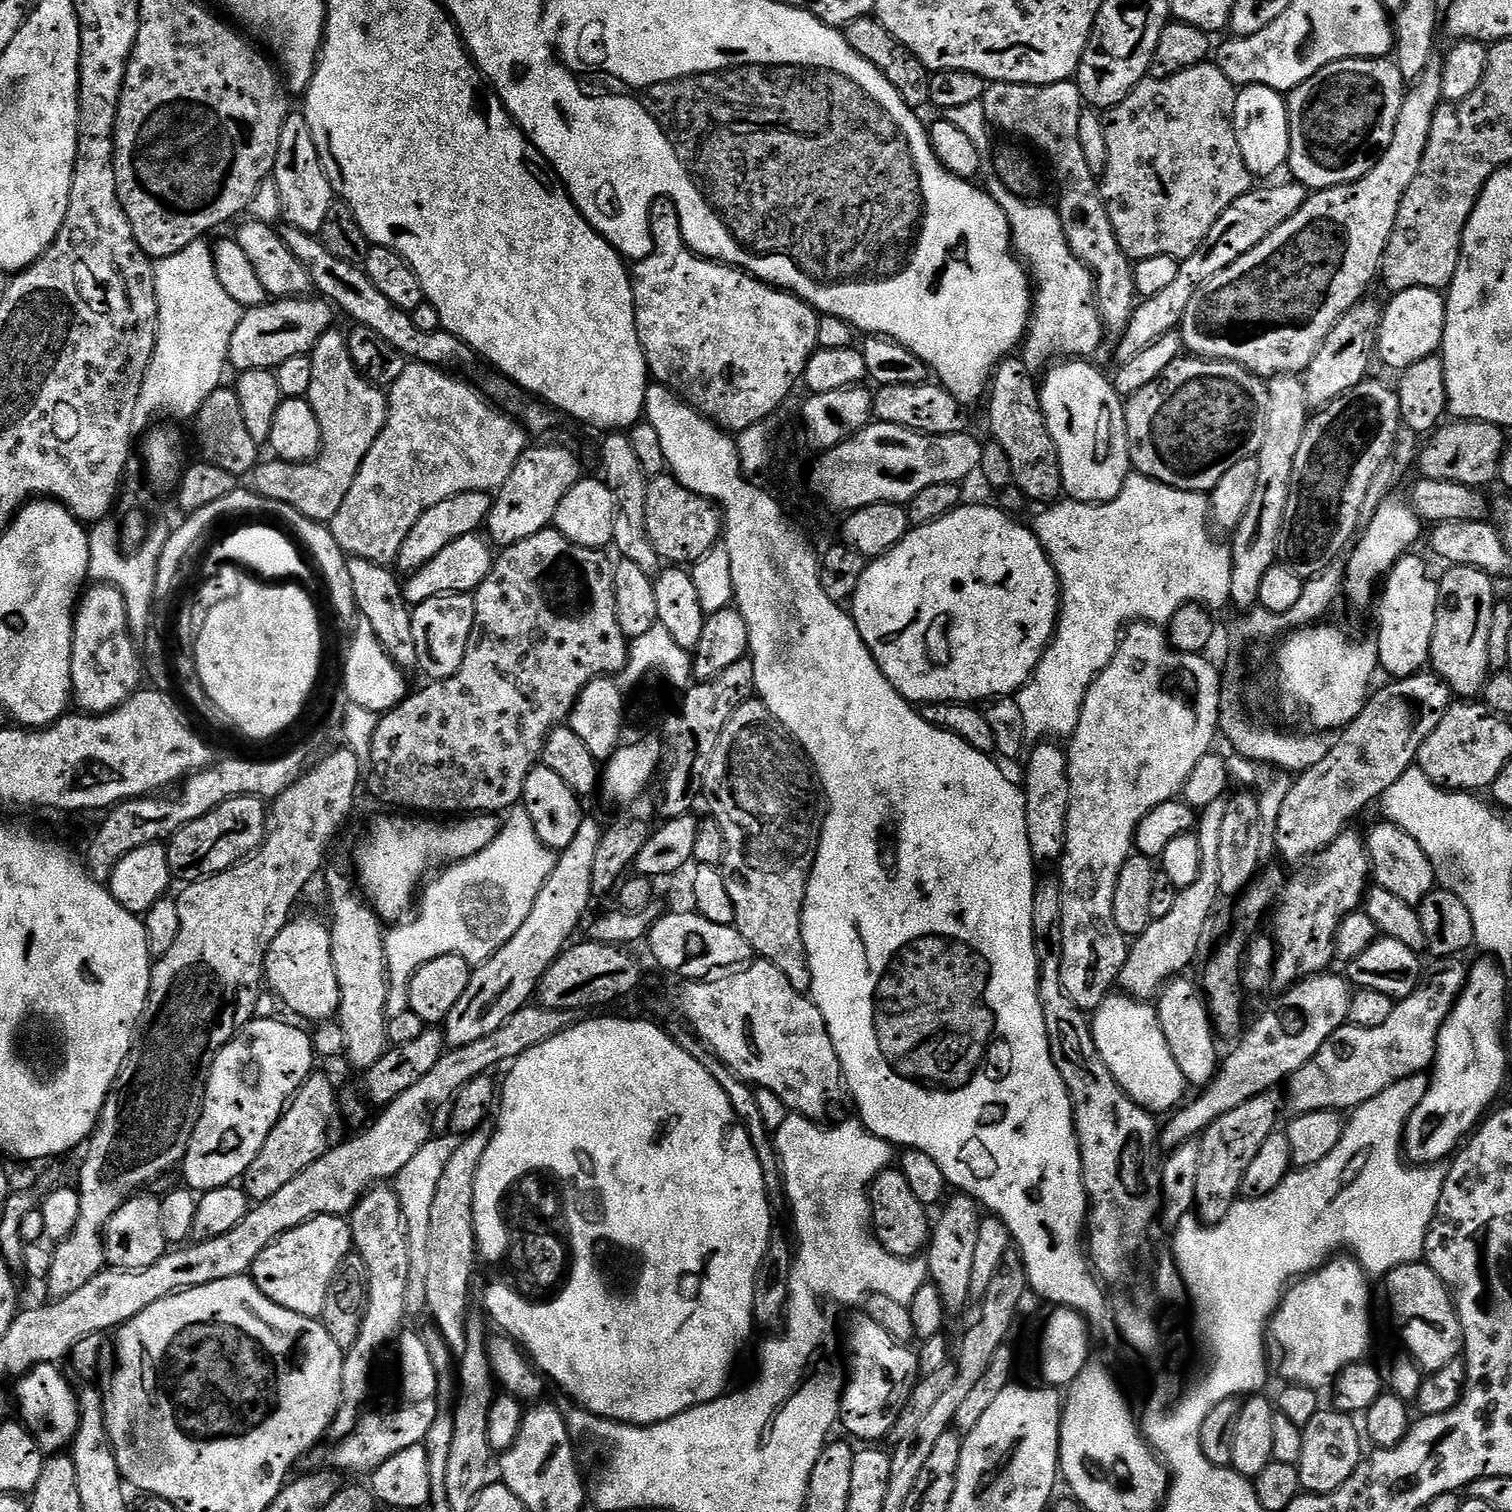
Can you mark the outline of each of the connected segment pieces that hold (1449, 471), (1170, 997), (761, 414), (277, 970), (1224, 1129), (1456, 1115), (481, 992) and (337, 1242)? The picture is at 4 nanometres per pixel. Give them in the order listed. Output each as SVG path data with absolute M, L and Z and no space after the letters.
M1456 420L1448 423L1437 427L1425 439L1429 440L1425 442L1424 449L1420 452L1419 475L1426 480L1458 482L1478 489L1483 489L1484 484L1493 483L1495 485L1506 447L1505 429L1481 420Z
M1188 978L1169 980L1160 989L1154 1007L1158 1014L1158 1022L1162 1026L1162 1034L1166 1034L1166 1042L1170 1045L1170 1054L1174 1054L1174 1062L1178 1062L1178 1070L1182 1070L1185 1085L1207 1086L1212 1083L1222 1056L1221 1053L1216 1053L1217 1037L1214 1035L1214 1025L1206 997L1198 987L1197 981L1195 984L1192 980L1184 979Z
M667 211L651 217L652 252L630 268L638 338L655 383L664 385L725 432L735 434L775 417L784 399L803 381L808 359L818 348L821 313L792 292L757 280L742 268L697 256L684 241L678 214Z
M304 916L293 918L287 926L274 938L268 947L268 956L264 960L264 974L267 987L276 991L276 996L292 1012L297 1012L304 1020L315 1022L331 1021L340 1010L340 991L338 990L338 974L334 974L334 954L332 953L332 933L329 925L320 920L311 920Z
M1269 1090L1250 1097L1240 1106L1234 1106L1234 1110L1222 1114L1222 1118L1215 1120L1203 1132L1200 1140L1202 1162L1198 1162L1198 1182L1194 1185L1194 1212L1201 1224L1211 1226L1222 1222L1236 1205L1241 1195L1242 1174L1246 1174L1246 1166L1254 1162L1255 1155L1269 1134L1277 1131L1276 1115L1280 1112L1280 1104L1282 1108L1282 1096L1277 1092Z
M1480 959L1484 960L1468 968L1464 989L1438 1034L1428 1089L1416 1109L1408 1115L1404 1127L1402 1151L1416 1166L1447 1161L1481 1123L1496 1092L1503 1090L1504 1079L1508 1076L1508 1052L1504 1049L1508 980L1504 977L1505 969L1495 959Z
M584 819L582 826L578 826L578 834L574 834L574 842L557 855L554 870L550 870L550 878L546 878L542 890L538 890L538 898L534 898L530 918L526 918L522 930L518 930L518 934L514 934L514 938L510 938L510 942L499 948L487 962L473 967L470 986L466 986L462 998L458 998L454 1010L450 1010L442 1025L449 1049L470 1046L470 1042L494 1034L510 1014L518 1014L518 1010L537 995L541 978L560 953L569 947L571 936L579 930L588 907L594 903L591 890L593 863L604 833L605 829L600 828L598 821Z
M316 1216L310 1222L282 1234L254 1262L251 1270L251 1278L262 1290L270 1302L282 1306L286 1310L294 1310L294 1314L302 1314L313 1318L320 1318L324 1315L326 1306L326 1294L330 1290L332 1280L336 1276L336 1271L340 1263L347 1258L353 1251L352 1226L345 1217L342 1216Z

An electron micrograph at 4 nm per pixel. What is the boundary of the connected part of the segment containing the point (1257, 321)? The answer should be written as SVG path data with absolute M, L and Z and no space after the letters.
M1429 63L1428 69L1420 75L1419 79L1413 81L1412 87L1405 91L1402 110L1398 114L1398 122L1394 126L1394 138L1390 138L1390 146L1384 151L1380 161L1366 175L1355 180L1353 184L1313 191L1307 202L1298 210L1298 214L1286 218L1286 222L1282 222L1282 226L1278 226L1278 230L1274 230L1266 238L1262 238L1262 242L1258 242L1258 246L1254 246L1254 250L1242 254L1242 258L1238 258L1238 262L1226 266L1226 270L1222 270L1222 274L1214 274L1214 278L1210 278L1197 290L1194 298L1190 298L1190 306L1186 306L1186 314L1178 329L1183 347L1191 355L1205 360L1231 360L1234 364L1249 368L1255 376L1261 378L1300 374L1310 366L1314 354L1318 354L1318 350L1322 346L1322 342L1326 342L1330 330L1334 330L1336 323L1356 304L1365 299L1367 292L1364 291L1371 286L1372 279L1374 281L1377 279L1380 260L1384 257L1388 239L1394 230L1394 218L1398 218L1398 206L1402 202L1402 194L1406 194L1406 186L1410 186L1410 182L1414 182L1414 174L1418 174L1418 166L1422 166L1422 154L1426 154L1426 142L1430 138L1432 115L1442 103L1441 71L1439 63Z

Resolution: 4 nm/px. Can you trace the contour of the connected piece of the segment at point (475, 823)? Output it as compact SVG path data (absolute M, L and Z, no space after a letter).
M468 814L463 818L449 819L452 820L449 824L439 824L436 821L439 819L436 818L403 820L400 816L403 815L382 817L376 824L376 833L369 840L362 841L360 849L356 852L354 876L358 881L359 891L366 894L368 903L375 907L376 915L384 922L403 921L413 911L414 897L421 885L425 883L424 871L427 868L437 867L436 869L439 869L441 866L456 864L459 860L465 860L482 850L486 850L486 846L490 846L490 842L494 842L494 838L498 838L502 827L501 817L496 814Z

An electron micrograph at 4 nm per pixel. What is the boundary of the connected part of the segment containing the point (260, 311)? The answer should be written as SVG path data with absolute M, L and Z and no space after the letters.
M276 298L257 308L247 309L230 338L228 362L237 373L279 368L286 358L307 356L312 347L333 327L333 305L323 298Z

